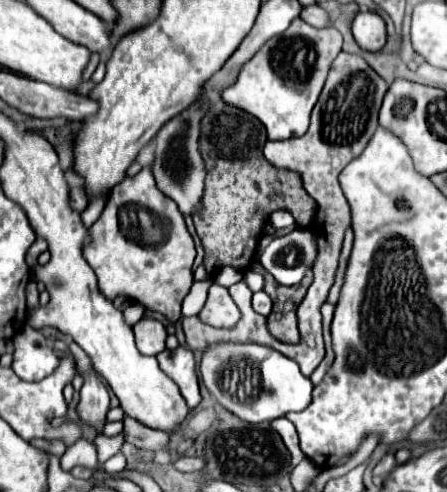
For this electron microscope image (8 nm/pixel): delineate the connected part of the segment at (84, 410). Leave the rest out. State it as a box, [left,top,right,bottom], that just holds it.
[72,345,110,431]

